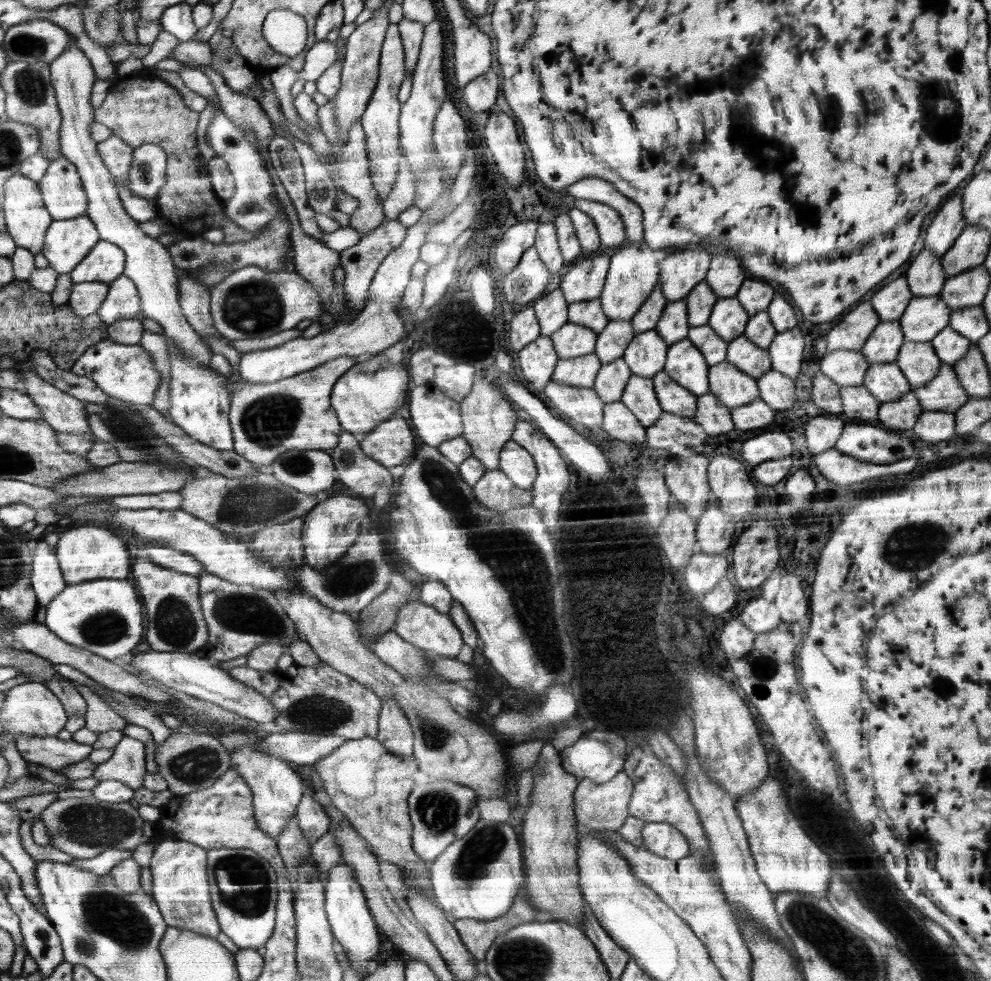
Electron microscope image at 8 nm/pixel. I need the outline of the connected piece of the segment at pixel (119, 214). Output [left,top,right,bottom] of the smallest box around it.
[49,42,213,367]

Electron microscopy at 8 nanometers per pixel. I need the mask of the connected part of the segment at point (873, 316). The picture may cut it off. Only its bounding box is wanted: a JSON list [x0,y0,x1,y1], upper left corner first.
[826,301,879,350]

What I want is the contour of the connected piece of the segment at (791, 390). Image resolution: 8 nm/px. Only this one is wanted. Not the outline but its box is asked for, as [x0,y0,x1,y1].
[757,369,798,410]

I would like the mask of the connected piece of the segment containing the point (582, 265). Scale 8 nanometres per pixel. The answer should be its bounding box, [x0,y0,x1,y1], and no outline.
[559,255,610,304]

